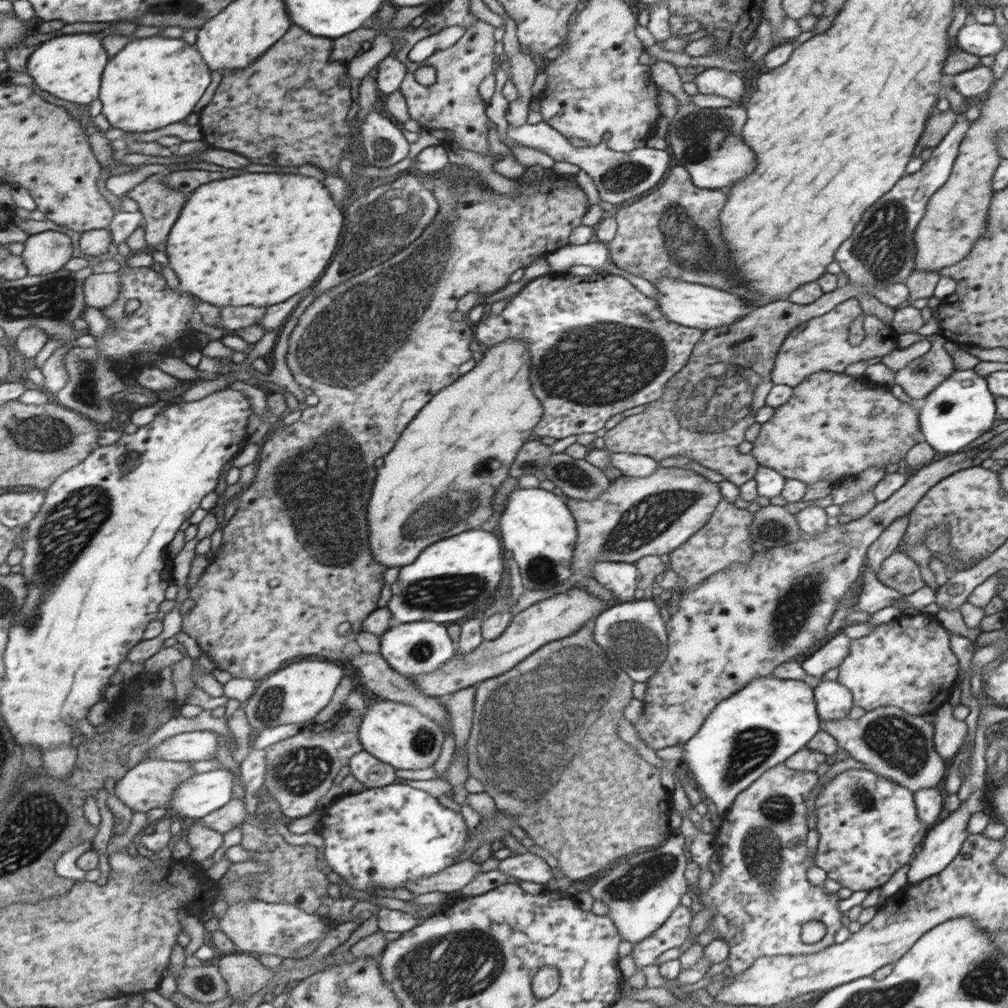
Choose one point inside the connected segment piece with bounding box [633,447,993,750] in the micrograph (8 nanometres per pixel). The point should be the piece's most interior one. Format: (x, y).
(737, 625)

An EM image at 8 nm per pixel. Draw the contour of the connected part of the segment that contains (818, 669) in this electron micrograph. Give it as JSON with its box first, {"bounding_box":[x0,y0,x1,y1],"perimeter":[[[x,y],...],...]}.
{"bounding_box":[801,633,850,677],"perimeter":[[[843,633],[835,635],[801,663],[806,675],[820,677],[829,669],[839,667],[847,652],[849,652],[850,638]]]}

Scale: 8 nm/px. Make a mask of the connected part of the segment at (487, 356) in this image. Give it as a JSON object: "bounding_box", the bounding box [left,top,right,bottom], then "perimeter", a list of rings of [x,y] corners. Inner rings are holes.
{"bounding_box":[369,339,544,567],"perimeter":[[[509,339],[501,341],[496,345],[482,348],[481,360],[471,364],[467,370],[457,378],[457,382],[453,382],[453,386],[445,386],[445,390],[437,392],[433,396],[433,402],[429,402],[429,406],[425,406],[425,410],[421,410],[421,414],[417,414],[417,418],[413,417],[413,426],[409,426],[409,430],[405,430],[405,434],[401,435],[401,442],[396,442],[392,449],[383,457],[383,462],[379,470],[377,470],[377,486],[373,486],[373,498],[369,498],[369,526],[373,526],[373,560],[377,564],[389,567],[403,567],[415,561],[421,551],[425,550],[425,546],[439,542],[441,538],[451,538],[459,532],[465,530],[481,530],[481,526],[489,520],[491,516],[491,498],[496,488],[506,479],[513,478],[509,476],[509,467],[515,462],[517,451],[521,448],[521,444],[527,440],[527,436],[531,434],[535,426],[540,422],[539,416],[544,409],[541,410],[537,398],[533,396],[531,388],[529,388],[529,352],[523,341],[517,339]]]}

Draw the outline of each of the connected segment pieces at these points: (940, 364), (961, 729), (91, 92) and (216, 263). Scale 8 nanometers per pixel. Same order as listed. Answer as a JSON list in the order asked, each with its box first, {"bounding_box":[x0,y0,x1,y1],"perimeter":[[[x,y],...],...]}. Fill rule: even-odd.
[{"bounding_box":[894,341,954,402],"perimeter":[[[933,341],[925,354],[894,372],[894,384],[901,386],[909,398],[920,402],[954,371],[951,357],[943,349],[945,341]]]},{"bounding_box":[932,703,967,761],"perimeter":[[[944,703],[932,720],[933,748],[943,761],[954,758],[967,732],[965,723],[952,716],[952,708],[953,704]]]},{"bounding_box":[28,34,109,105],"perimeter":[[[69,34],[43,42],[29,58],[28,74],[51,95],[77,105],[90,105],[99,98],[101,76],[109,62],[103,40],[97,34]]]},{"bounding_box":[167,174,345,308],"perimeter":[[[245,174],[245,176],[235,176],[235,178],[219,180],[219,182],[209,182],[207,186],[201,186],[193,192],[193,196],[185,204],[177,224],[173,226],[173,230],[169,234],[169,242],[167,242],[167,254],[171,260],[169,264],[177,272],[177,276],[181,278],[181,284],[191,294],[195,294],[197,298],[201,298],[209,304],[215,304],[221,308],[223,306],[273,306],[273,304],[281,304],[287,298],[303,292],[305,288],[313,286],[323,276],[323,272],[327,270],[327,266],[339,246],[343,222],[345,222],[343,210],[335,204],[329,190],[317,178],[299,176],[299,174]]]}]

